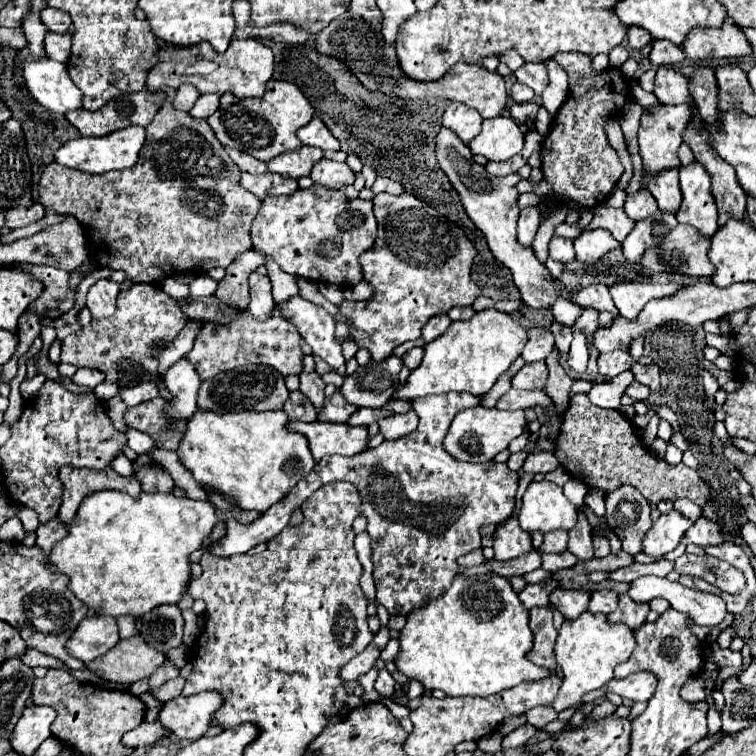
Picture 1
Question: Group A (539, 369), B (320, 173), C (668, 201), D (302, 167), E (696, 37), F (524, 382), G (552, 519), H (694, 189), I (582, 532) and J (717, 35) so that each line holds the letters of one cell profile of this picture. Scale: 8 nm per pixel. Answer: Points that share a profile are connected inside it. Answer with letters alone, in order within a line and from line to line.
A F
B
C
D
E J
G
H
I

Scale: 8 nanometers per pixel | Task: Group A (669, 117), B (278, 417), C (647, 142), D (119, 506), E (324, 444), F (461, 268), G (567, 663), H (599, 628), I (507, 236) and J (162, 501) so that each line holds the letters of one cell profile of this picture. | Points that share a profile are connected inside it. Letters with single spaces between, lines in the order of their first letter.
A C
B
D J
E
F
G H
I

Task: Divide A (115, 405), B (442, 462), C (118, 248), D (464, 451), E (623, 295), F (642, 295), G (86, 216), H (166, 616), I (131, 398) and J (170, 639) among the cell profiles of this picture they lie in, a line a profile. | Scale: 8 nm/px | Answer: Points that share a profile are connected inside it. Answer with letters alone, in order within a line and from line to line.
A
B
C G
D
E F
H J
I

